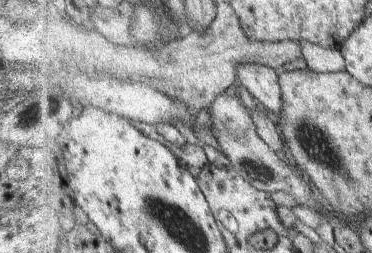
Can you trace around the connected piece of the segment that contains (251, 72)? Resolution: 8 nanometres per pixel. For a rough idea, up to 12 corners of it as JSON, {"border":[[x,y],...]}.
{"border":[[262,64],[237,67],[242,89],[262,108],[280,115],[281,76]]}

